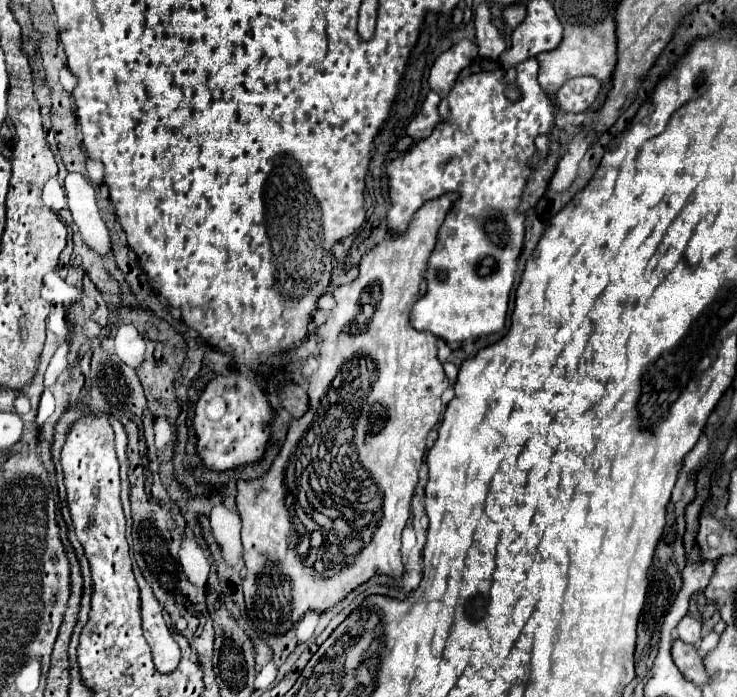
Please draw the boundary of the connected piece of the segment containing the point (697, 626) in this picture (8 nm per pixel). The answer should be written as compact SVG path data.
M685 615L679 621L679 625L677 625L677 635L679 635L681 641L691 643L691 645L697 645L699 639L701 639L701 621L695 619L695 617Z

